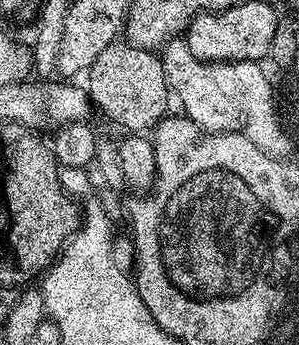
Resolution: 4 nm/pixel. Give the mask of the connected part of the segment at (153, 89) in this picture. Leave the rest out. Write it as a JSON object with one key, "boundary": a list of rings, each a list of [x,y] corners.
{"boundary":[[[125,40],[108,44],[108,48],[104,48],[104,52],[100,52],[91,64],[89,78],[91,103],[102,109],[104,117],[123,126],[123,131],[146,132],[167,117],[166,105],[172,102],[172,91],[166,82],[161,57],[155,51],[136,48]]]}

